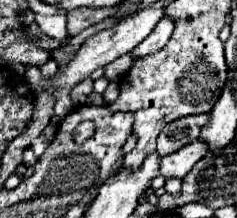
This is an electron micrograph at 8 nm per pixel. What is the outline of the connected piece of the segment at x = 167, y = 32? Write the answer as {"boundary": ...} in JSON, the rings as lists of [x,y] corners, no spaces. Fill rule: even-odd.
{"boundary":[[[164,16],[164,18],[158,22],[156,30],[152,30],[152,34],[150,34],[146,40],[142,40],[140,46],[136,46],[136,48],[132,50],[132,54],[134,54],[134,56],[148,56],[148,54],[152,54],[152,52],[158,52],[160,48],[166,46],[166,42],[170,40],[172,32],[174,32],[174,20],[168,18],[168,16]]]}

